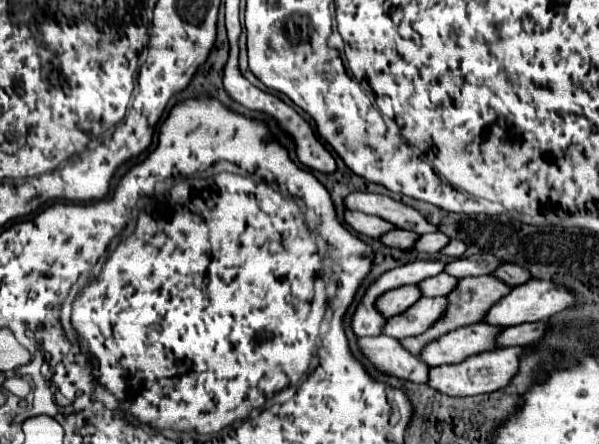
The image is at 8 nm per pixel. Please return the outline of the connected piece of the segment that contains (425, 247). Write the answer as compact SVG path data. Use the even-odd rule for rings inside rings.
M428 233L428 235L420 235L418 237L418 243L414 243L414 251L420 251L420 253L438 253L444 245L448 243L448 237L446 235L440 235L440 233Z

